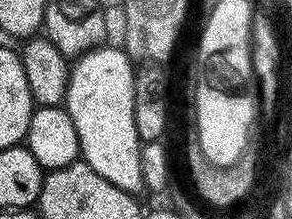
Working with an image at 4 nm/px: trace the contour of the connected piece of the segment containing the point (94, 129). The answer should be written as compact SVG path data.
M102 45L70 66L69 88L63 104L71 121L75 121L83 162L91 165L99 177L107 177L111 185L130 193L137 193L145 186L140 167L143 144L135 129L136 84L134 60L124 50Z

